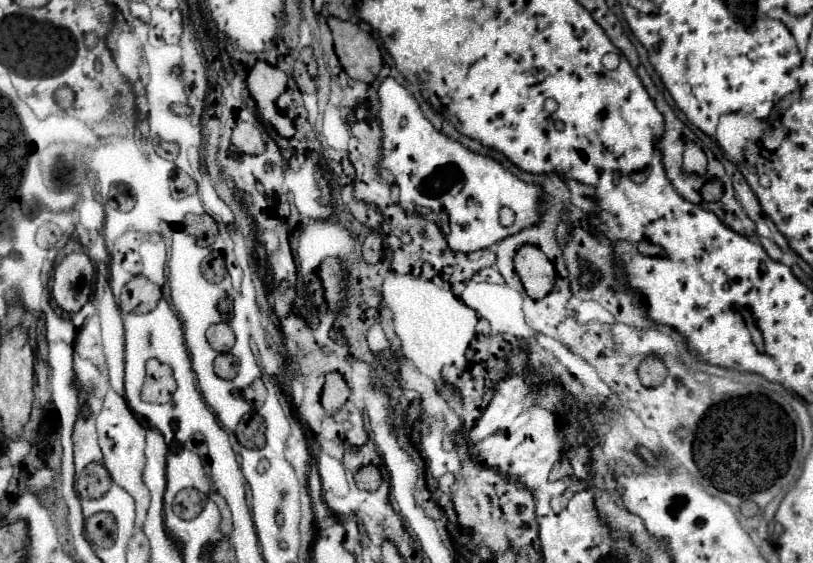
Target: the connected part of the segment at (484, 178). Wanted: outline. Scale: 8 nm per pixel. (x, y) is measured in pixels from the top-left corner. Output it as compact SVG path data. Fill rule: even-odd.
M386 78L380 84L378 96L380 124L384 132L380 166L388 168L396 176L396 184L400 188L400 206L406 212L416 212L418 208L428 206L432 208L428 216L436 218L442 206L448 210L450 234L446 236L446 242L454 252L476 252L490 248L506 236L540 224L540 204L544 200L544 190L540 186L516 178L494 158L476 154L458 140L438 132L424 118L414 96L394 78ZM500 206L508 206L516 214L516 220L510 228L498 224Z

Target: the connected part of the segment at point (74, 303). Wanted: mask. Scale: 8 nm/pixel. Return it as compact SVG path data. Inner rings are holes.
M70 252L54 270L52 298L66 312L78 312L90 298L94 264L86 252Z

